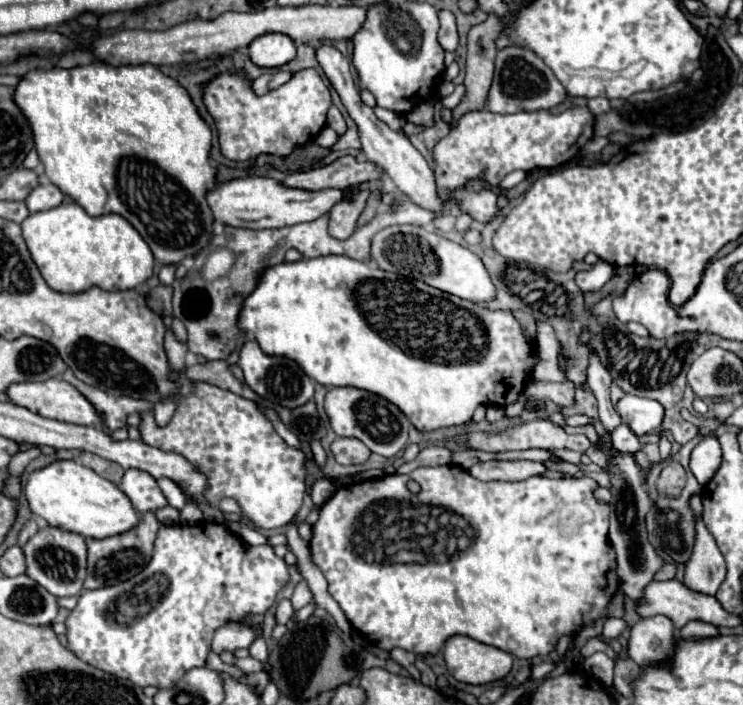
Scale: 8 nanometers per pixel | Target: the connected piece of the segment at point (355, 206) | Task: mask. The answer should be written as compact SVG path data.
M368 181L358 183L352 193L348 189L342 189L342 191L344 191L344 197L340 203L336 203L330 209L330 223L328 223L328 231L336 239L348 239L354 233L358 215L362 213L366 199L370 195L370 183Z

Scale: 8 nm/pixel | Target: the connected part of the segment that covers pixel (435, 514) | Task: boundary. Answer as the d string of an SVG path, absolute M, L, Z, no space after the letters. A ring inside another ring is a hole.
M458 465L418 467L408 475L384 475L374 481L358 481L340 487L320 509L318 521L312 525L310 557L318 565L328 581L328 593L336 599L350 625L370 643L384 651L402 647L416 655L434 655L442 649L448 637L468 635L480 643L498 647L518 659L532 659L536 655L550 653L562 635L576 635L582 627L596 621L608 607L610 599L618 591L616 553L608 541L608 505L600 505L594 499L596 481L590 477L528 477L524 481L480 481L468 475ZM414 479L420 485L418 493L410 493L408 481Z

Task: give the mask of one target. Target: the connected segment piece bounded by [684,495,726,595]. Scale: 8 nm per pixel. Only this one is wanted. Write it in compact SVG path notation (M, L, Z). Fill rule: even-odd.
M694 495L690 499L690 507L696 513L696 543L692 549L692 559L684 569L684 585L696 593L716 595L720 583L726 577L724 557L710 535L710 531L702 523L702 503L700 497Z

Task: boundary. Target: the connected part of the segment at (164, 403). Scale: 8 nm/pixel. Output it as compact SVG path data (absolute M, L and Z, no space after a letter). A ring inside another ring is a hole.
M174 397L160 399L160 401L154 405L156 423L158 423L158 425L166 425L166 423L170 421L170 417L174 415L174 411L176 411L176 401L174 401Z

